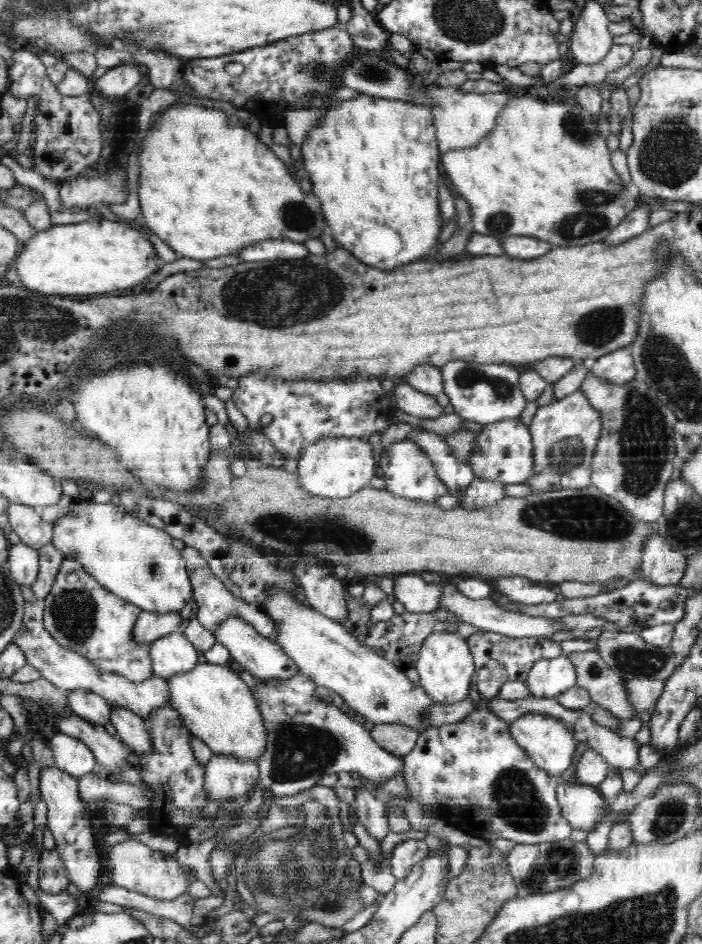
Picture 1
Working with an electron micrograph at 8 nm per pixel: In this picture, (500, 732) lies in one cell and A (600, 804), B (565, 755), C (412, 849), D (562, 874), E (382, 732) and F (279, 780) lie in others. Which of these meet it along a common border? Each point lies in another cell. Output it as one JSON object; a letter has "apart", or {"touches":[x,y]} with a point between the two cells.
{"A":{"touches":[560,808]},"B":{"touches":[528,755]},"C":"apart","D":{"touches":[542,842]},"E":{"touches":[414,745]},"F":{"touches":[403,764]}}

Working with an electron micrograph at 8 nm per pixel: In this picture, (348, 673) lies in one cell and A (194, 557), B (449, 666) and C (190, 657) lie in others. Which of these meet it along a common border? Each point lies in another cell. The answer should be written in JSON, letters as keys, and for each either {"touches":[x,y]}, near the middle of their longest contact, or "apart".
{"A":{"touches":[269,618]},"B":{"touches":[427,693]},"C":"apart"}

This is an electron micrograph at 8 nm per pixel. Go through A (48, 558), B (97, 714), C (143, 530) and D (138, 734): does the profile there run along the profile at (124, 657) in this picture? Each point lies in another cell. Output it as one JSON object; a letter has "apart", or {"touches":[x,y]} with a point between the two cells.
{"A":{"touches":[54,579]},"B":"apart","C":{"touches":[101,584]},"D":"apart"}

